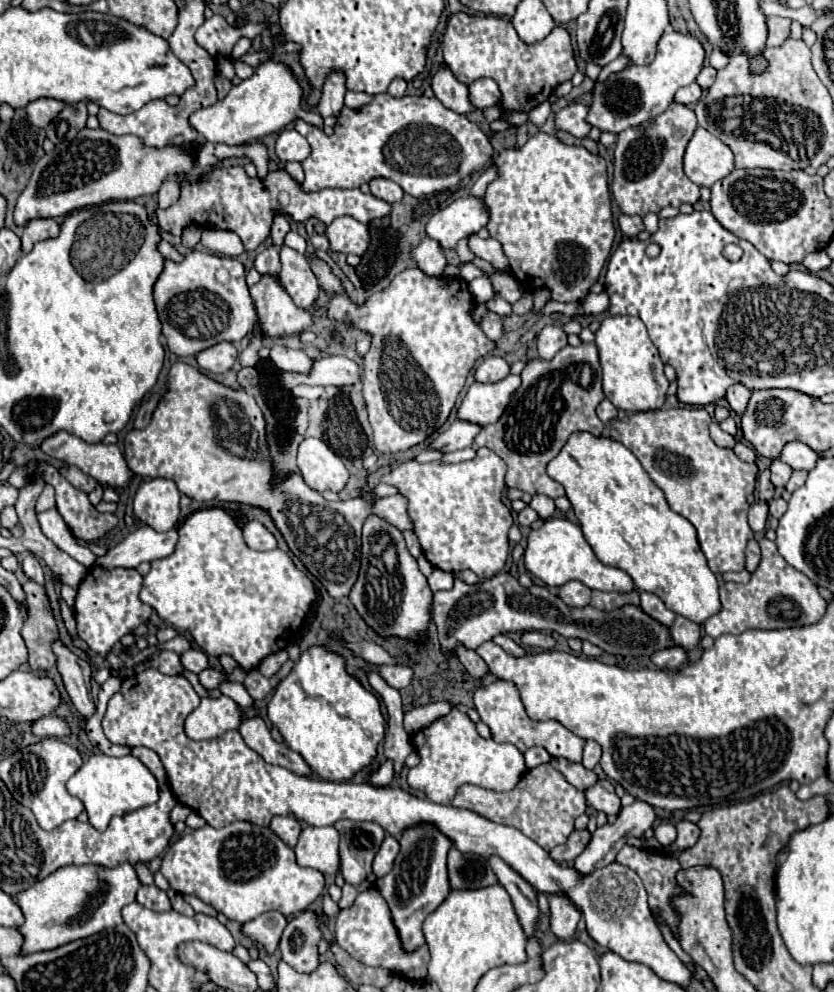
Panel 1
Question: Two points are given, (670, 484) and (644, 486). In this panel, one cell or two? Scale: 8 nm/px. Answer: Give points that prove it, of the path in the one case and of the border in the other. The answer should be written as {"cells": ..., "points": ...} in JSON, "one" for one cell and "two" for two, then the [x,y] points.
{"cells":"two","points":[[629,450],[639,459],[643,470],[647,472],[649,478],[663,491],[671,510],[688,520]]}

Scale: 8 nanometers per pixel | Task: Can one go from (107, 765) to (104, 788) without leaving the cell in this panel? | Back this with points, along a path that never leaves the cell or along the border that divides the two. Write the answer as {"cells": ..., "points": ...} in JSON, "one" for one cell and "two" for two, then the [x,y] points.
{"cells":"one","points":[[102,776]]}

